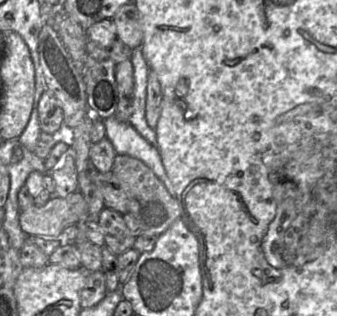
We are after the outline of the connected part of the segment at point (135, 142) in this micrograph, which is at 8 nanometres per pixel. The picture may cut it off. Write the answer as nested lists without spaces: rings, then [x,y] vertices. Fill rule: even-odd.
[[[114,115],[103,119],[106,137],[117,154],[129,155],[141,160],[162,181],[168,192],[175,197],[158,149],[143,138],[129,123],[120,122]]]

